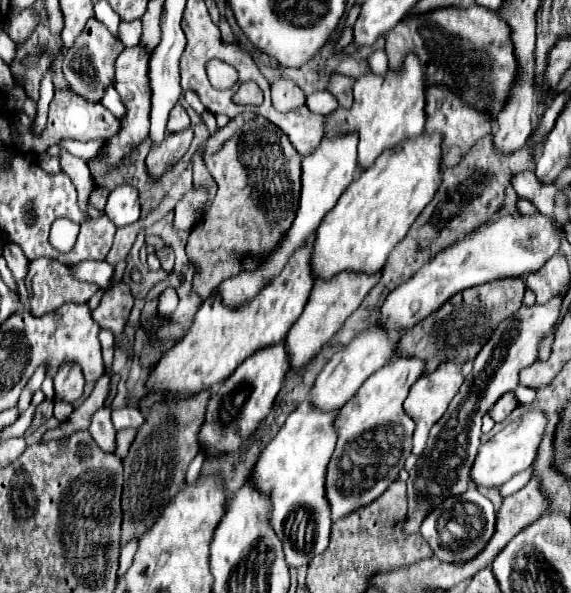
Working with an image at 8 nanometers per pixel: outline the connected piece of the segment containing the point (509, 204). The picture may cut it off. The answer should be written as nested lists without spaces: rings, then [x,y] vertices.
[[[507,185],[507,189],[505,189],[505,199],[504,199],[504,208],[506,211],[513,216],[520,216],[521,213],[516,207],[516,203],[519,200],[519,196],[513,189],[513,185]]]

